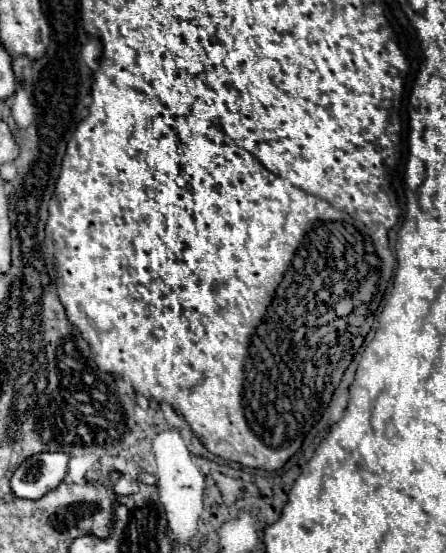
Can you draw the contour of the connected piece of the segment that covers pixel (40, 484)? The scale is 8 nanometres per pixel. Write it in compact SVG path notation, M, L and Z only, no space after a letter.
M40 452L20 464L12 476L12 492L18 498L38 500L58 488L68 474L70 456L66 452Z

